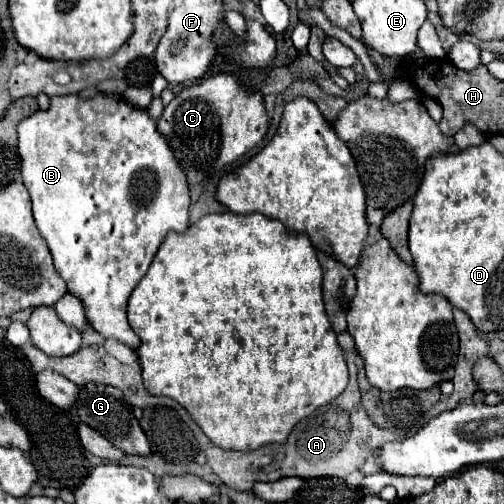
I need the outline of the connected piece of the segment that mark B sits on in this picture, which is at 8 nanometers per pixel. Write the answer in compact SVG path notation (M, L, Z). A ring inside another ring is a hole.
M98 92L92 98L80 98L78 94L68 94L68 96L52 96L48 110L38 110L38 112L34 112L32 116L28 116L26 120L22 120L18 124L18 152L20 152L20 160L22 160L22 170L20 170L22 182L28 188L30 198L34 198L34 210L32 210L34 212L34 220L36 220L36 226L38 226L42 238L46 240L46 244L48 244L48 248L50 248L50 252L54 256L56 272L68 284L68 292L82 302L84 312L86 312L86 318L88 318L90 326L98 334L102 334L102 336L114 336L120 342L124 342L126 346L130 346L132 350L136 350L140 346L140 338L134 334L134 330L130 328L130 324L126 320L126 302L128 302L132 290L136 288L136 284L144 278L144 274L146 274L152 258L156 256L162 240L166 238L166 234L170 230L174 230L174 232L186 232L188 226L190 226L190 222L188 222L190 186L186 184L186 172L182 172L182 168L178 168L178 160L174 160L174 152L170 152L170 146L168 146L166 136L162 136L158 132L156 120L148 114L148 110L134 108L120 94L104 94L104 92ZM144 172L148 172L148 182L158 182L156 184L156 192L150 194L150 198L146 198L140 192L140 186L138 184L134 184L134 188L132 188L134 176L136 174L144 174Z

